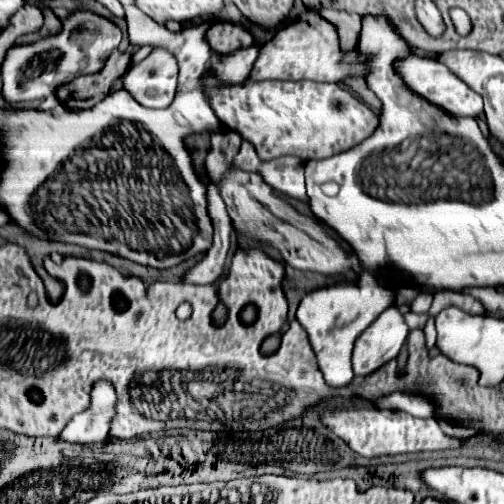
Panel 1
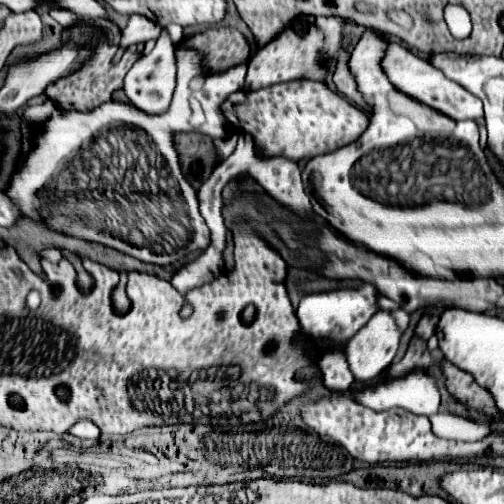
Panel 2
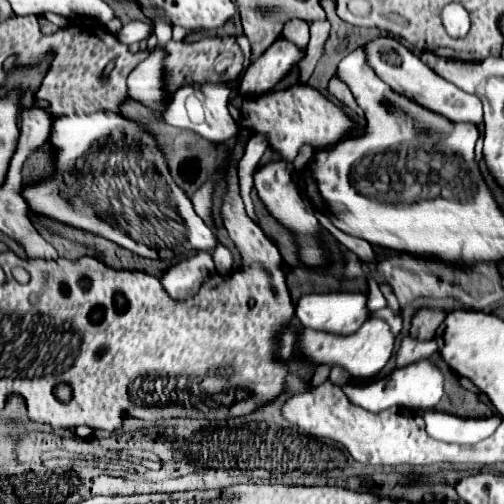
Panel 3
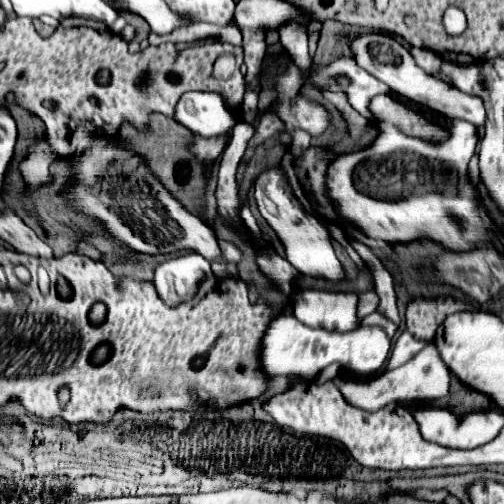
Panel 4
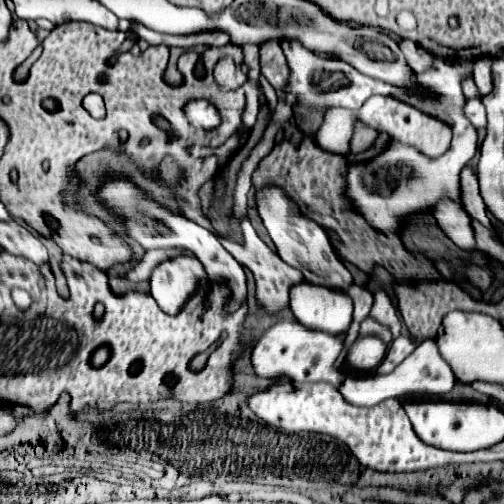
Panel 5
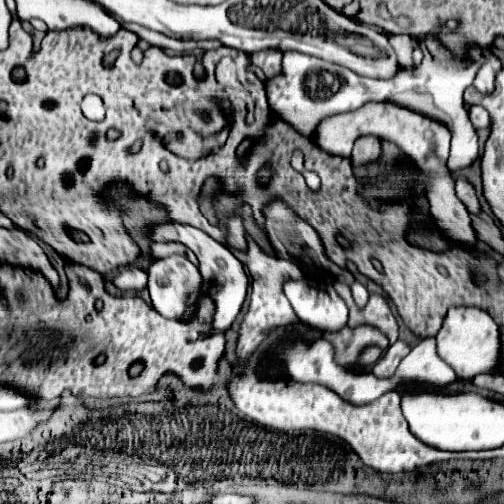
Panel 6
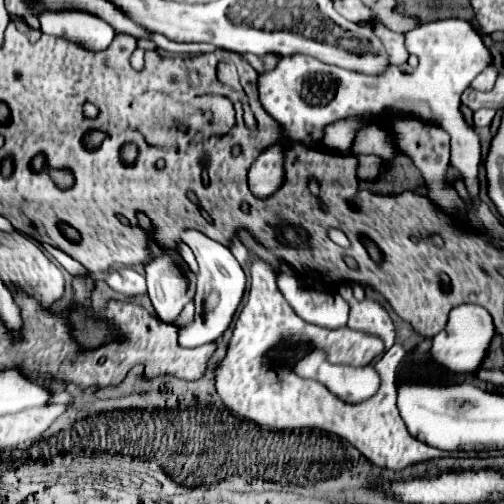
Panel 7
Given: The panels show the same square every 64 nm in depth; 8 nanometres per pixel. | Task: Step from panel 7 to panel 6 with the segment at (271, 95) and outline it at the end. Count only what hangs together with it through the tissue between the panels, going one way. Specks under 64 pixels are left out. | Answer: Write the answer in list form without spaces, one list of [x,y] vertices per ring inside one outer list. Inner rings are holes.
[[[414,38],[414,42],[424,52],[422,64],[412,70],[400,68],[396,76],[389,80],[364,78],[348,70],[346,66],[330,64],[316,56],[288,50],[284,52],[282,74],[266,82],[268,104],[282,120],[294,124],[296,131],[312,138],[324,116],[356,110],[368,100],[387,100],[446,124],[448,130],[452,132],[452,148],[450,148],[450,156],[446,162],[448,172],[456,172],[456,170],[469,167],[460,168],[460,164],[466,164],[466,161],[467,163],[471,161],[469,162],[471,165],[474,163],[473,158],[466,158],[466,156],[478,156],[478,136],[468,118],[468,110],[464,108],[462,94],[472,84],[480,64],[490,56],[490,52],[486,52],[484,56],[480,48],[470,48],[468,58],[456,58],[448,50],[444,50],[444,46],[434,38],[428,38],[420,44]],[[420,100],[422,100],[422,107],[420,107]]]

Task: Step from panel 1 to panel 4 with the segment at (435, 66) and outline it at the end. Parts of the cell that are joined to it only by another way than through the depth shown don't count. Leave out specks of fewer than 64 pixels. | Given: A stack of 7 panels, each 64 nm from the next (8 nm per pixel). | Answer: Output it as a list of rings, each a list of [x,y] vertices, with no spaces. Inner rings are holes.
[[[364,32],[360,38],[354,40],[352,44],[356,62],[368,70],[372,76],[376,76],[378,80],[382,80],[384,84],[388,84],[396,94],[416,102],[418,106],[424,106],[428,110],[434,110],[450,120],[458,118],[458,120],[466,120],[474,126],[482,126],[486,112],[482,106],[482,100],[478,96],[472,94],[464,94],[454,86],[448,86],[444,80],[438,80],[434,76],[430,76],[428,72],[424,72],[412,58],[412,54],[400,44],[396,42],[392,36],[386,34],[374,34],[374,32]]]

